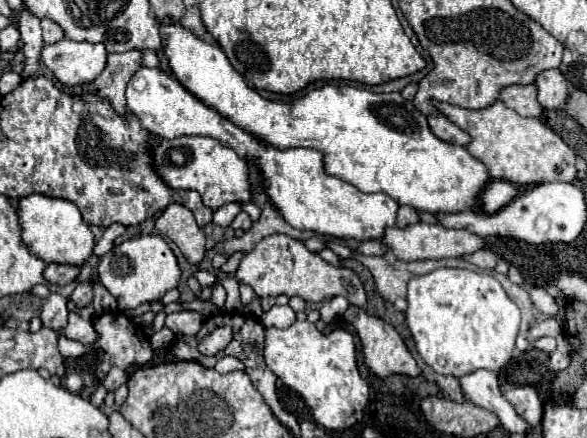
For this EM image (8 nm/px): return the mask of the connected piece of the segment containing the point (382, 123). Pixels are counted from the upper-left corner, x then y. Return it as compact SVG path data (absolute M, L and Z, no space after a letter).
M163 17L159 21L159 33L163 39L163 53L167 55L169 69L173 77L189 89L199 101L217 109L223 117L227 117L233 125L257 135L261 141L269 143L275 149L289 147L309 147L323 153L323 167L327 175L339 177L351 185L355 185L363 193L383 191L393 197L399 205L411 205L419 211L429 213L459 213L477 207L477 193L491 181L489 173L485 173L485 165L471 157L465 147L449 145L437 139L429 125L427 117L415 109L411 101L405 101L401 93L373 93L369 89L359 89L351 85L329 85L315 87L309 93L293 99L293 101L273 101L265 99L251 89L243 75L239 75L229 63L227 55L219 45L211 45L199 39L191 29L185 29L181 21L173 21L171 17Z

